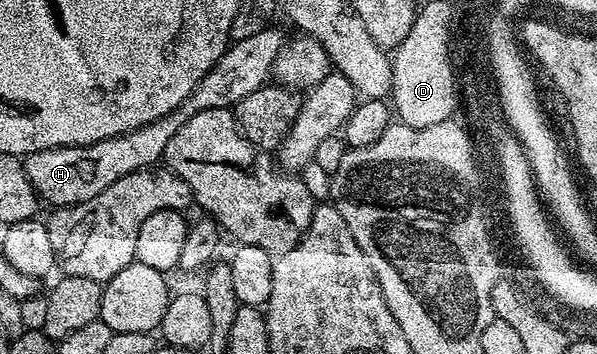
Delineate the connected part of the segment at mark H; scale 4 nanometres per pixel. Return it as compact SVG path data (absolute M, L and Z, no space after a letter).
M277 26L260 30L260 34L252 34L252 38L233 41L225 54L218 59L216 66L208 70L208 74L175 112L116 138L94 140L91 144L75 144L65 148L36 150L24 157L26 177L32 182L39 197L45 203L47 200L54 208L67 208L73 204L88 202L88 198L96 198L96 194L104 194L104 190L108 190L108 186L112 186L116 178L124 178L124 174L157 165L162 160L172 134L176 134L176 130L180 130L180 126L184 126L184 122L192 118L192 114L213 108L233 109L240 98L248 98L252 90L260 90L271 79L274 63L283 43L284 37Z

